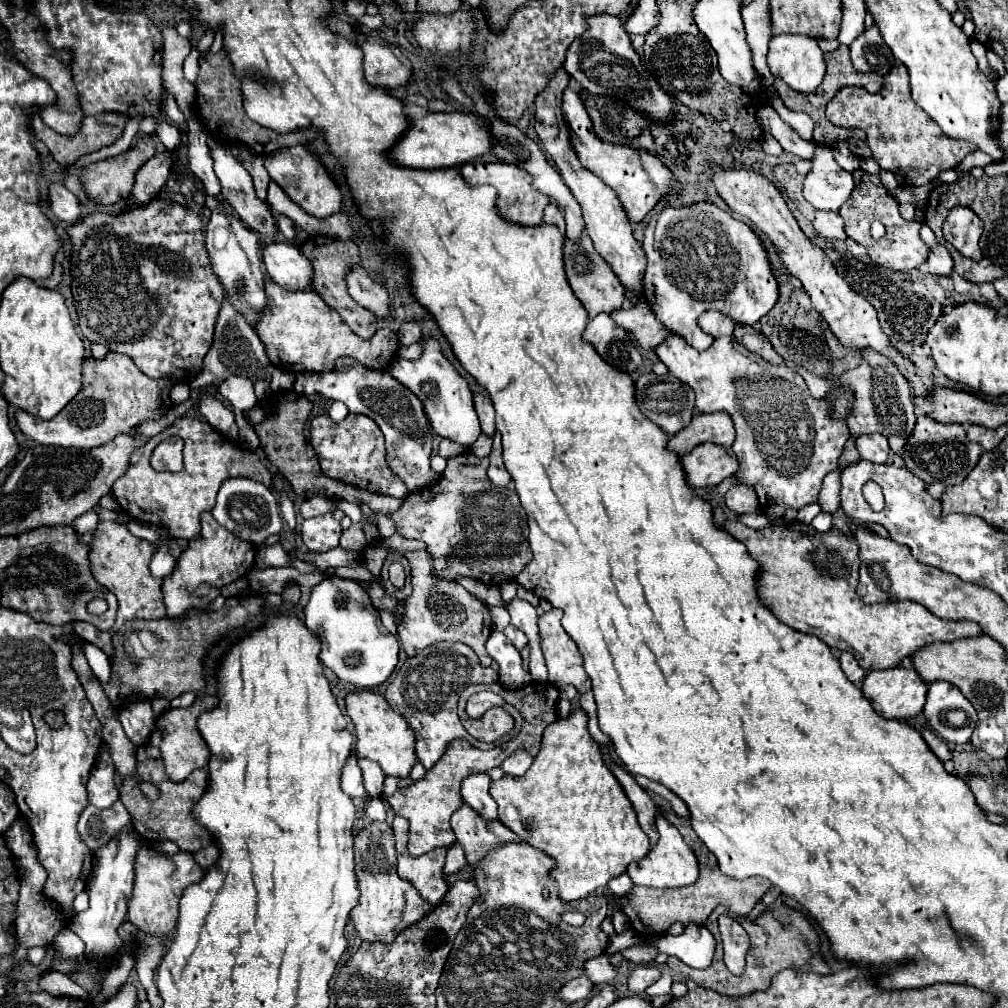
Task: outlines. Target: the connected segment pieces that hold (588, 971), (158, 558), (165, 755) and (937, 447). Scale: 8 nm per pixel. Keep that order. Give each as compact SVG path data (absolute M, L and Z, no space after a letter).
M600 955L600 957L588 959L588 963L584 963L584 975L588 979L592 979L592 983L596 983L596 985L606 985L606 983L614 981L616 967L608 963L608 955Z
M160 545L152 557L152 563L150 563L150 571L156 579L164 579L166 575L172 573L176 561L172 559L172 555L168 553L168 547L166 545Z
M210 695L210 701L206 697L198 697L190 707L186 707L186 709L168 709L166 713L162 713L156 719L154 731L150 735L150 743L160 749L168 779L172 779L172 781L184 781L194 769L202 769L202 767L208 765L210 751L208 751L206 743L202 741L202 737L198 733L196 721L198 721L198 717L200 717L202 711L216 707L216 703L218 703L218 699L212 697L212 695Z
M920 415L902 451L902 461L904 461L904 467L914 475L918 475L924 483L940 481L942 485L958 485L974 469L980 455L982 455L982 447L968 441L966 431L960 423L940 425L934 419Z

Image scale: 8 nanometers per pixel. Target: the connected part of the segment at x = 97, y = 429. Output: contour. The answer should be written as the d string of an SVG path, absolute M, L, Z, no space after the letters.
M108 353L106 361L84 361L84 385L82 391L60 411L54 419L44 421L28 415L26 411L16 411L16 423L20 431L42 445L56 447L80 447L92 449L112 441L120 433L132 433L134 427L148 419L162 417L162 391L164 391L164 411L172 407L170 401L170 379L150 379L138 367L134 367L132 359L120 353Z

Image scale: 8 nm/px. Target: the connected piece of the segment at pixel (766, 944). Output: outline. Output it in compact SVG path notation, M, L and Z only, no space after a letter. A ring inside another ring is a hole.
M788 907L768 909L762 915L758 915L756 921L744 917L742 927L750 935L750 949L748 949L748 961L746 961L744 975L732 975L728 971L728 967L724 967L722 949L718 949L716 955L714 955L714 961L708 969L692 971L692 981L694 983L698 983L700 987L710 987L710 989L714 989L718 993L724 993L724 995L740 997L740 995L748 995L748 993L754 993L754 991L768 989L772 977L782 969L830 973L828 965L818 955L818 945L820 945L818 943L818 933L814 931L814 927L808 923L808 919L802 913L798 913L794 909L788 909Z

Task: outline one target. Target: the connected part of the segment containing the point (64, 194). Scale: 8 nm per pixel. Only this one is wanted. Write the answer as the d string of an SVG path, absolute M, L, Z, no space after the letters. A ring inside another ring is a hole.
M52 183L48 189L48 203L56 219L74 223L80 217L80 201L62 183Z

